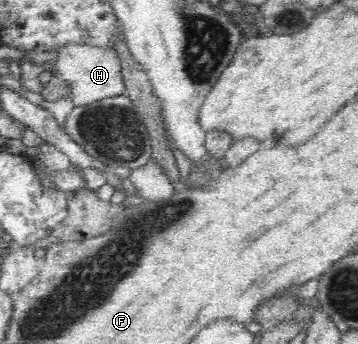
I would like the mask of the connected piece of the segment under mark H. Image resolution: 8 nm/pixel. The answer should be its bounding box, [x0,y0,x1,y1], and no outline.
[53,45,127,107]

